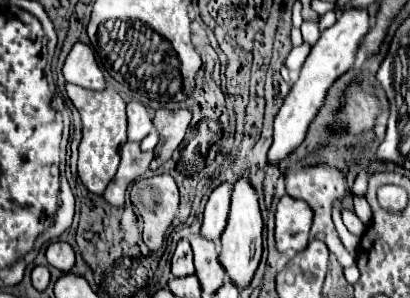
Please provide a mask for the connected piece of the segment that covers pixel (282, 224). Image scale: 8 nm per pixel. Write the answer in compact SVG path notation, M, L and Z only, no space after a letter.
M282 196L276 208L276 248L280 252L300 252L308 244L308 232L312 224L312 210L302 200Z

